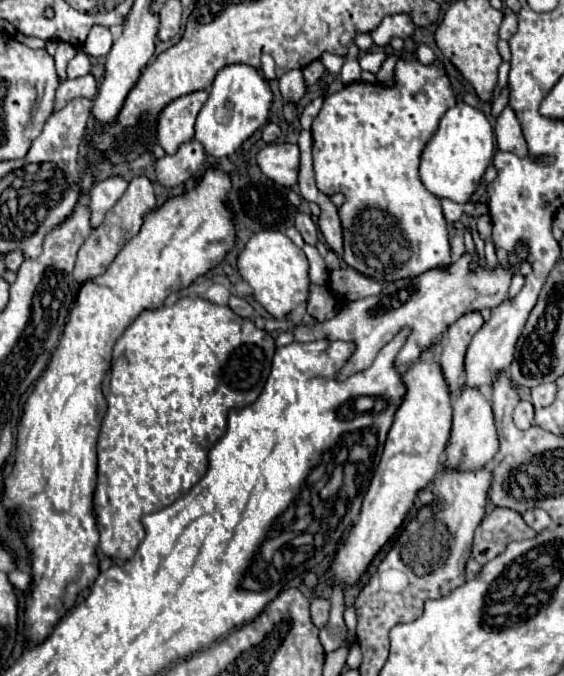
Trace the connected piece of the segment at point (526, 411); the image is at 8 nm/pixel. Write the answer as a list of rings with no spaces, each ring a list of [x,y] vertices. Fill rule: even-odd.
[[[526,400],[518,402],[518,406],[514,410],[514,424],[522,430],[530,428],[534,424],[534,408],[530,402],[526,402]]]

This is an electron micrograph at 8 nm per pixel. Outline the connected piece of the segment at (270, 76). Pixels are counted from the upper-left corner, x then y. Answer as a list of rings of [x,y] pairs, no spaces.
[[[264,54],[261,57],[261,70],[266,80],[271,81],[276,78],[274,67],[275,67],[275,63],[274,60],[272,59],[272,56],[268,54]]]

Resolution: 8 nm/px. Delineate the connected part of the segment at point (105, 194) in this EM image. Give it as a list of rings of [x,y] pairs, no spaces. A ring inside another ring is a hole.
[[[112,176],[94,184],[94,188],[90,190],[92,228],[96,228],[104,220],[104,214],[120,200],[126,186],[128,186],[128,180],[124,176]]]

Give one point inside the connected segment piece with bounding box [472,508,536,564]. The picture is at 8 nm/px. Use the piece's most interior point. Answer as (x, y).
(502, 526)

